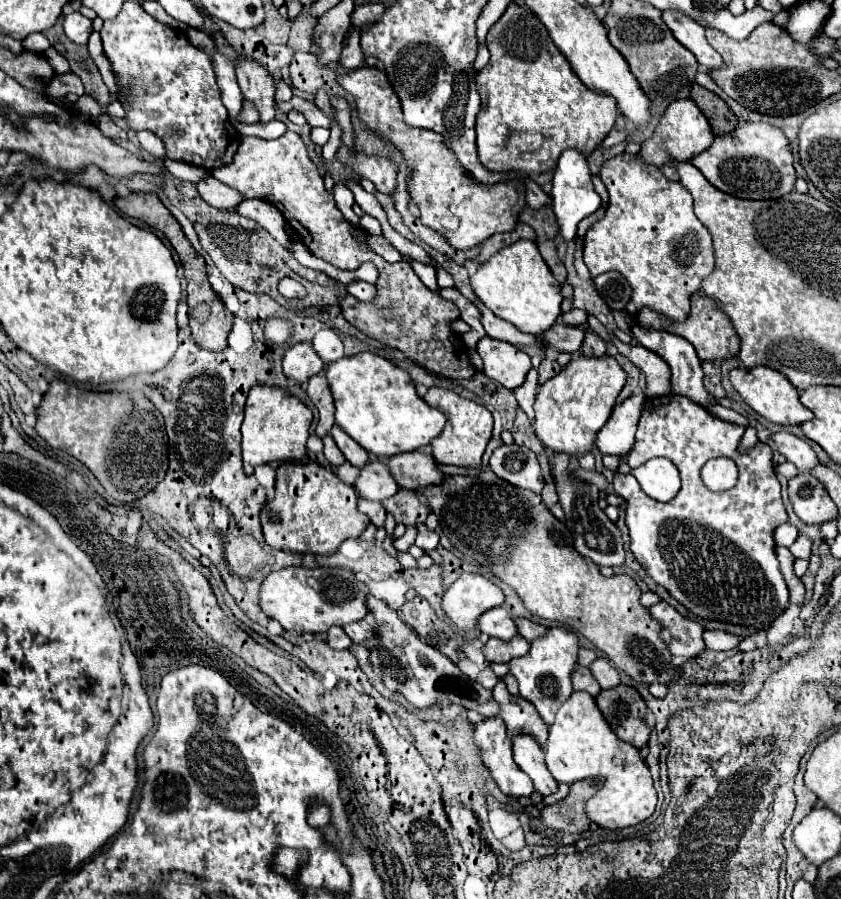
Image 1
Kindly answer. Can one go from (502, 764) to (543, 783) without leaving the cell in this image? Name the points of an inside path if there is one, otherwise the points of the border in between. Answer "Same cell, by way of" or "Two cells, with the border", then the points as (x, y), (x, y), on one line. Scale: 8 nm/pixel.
Two cells, with the border (512, 736), (514, 762), (516, 762), (518, 768), (520, 768), (522, 772), (525, 772), (529, 776), (529, 779), (534, 783), (535, 791)

